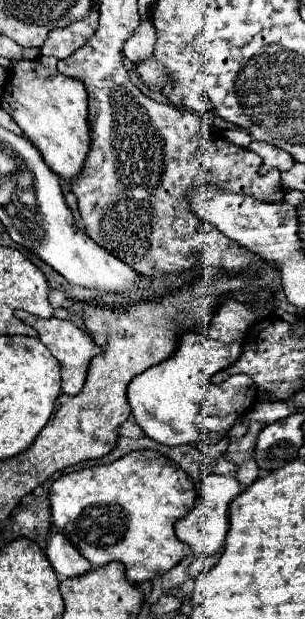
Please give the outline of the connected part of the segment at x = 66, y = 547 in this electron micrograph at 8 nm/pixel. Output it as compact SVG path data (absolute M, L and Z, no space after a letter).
M56 532L48 536L46 556L60 578L76 578L94 568L86 558L80 556L76 548L72 548L72 544L62 534Z

